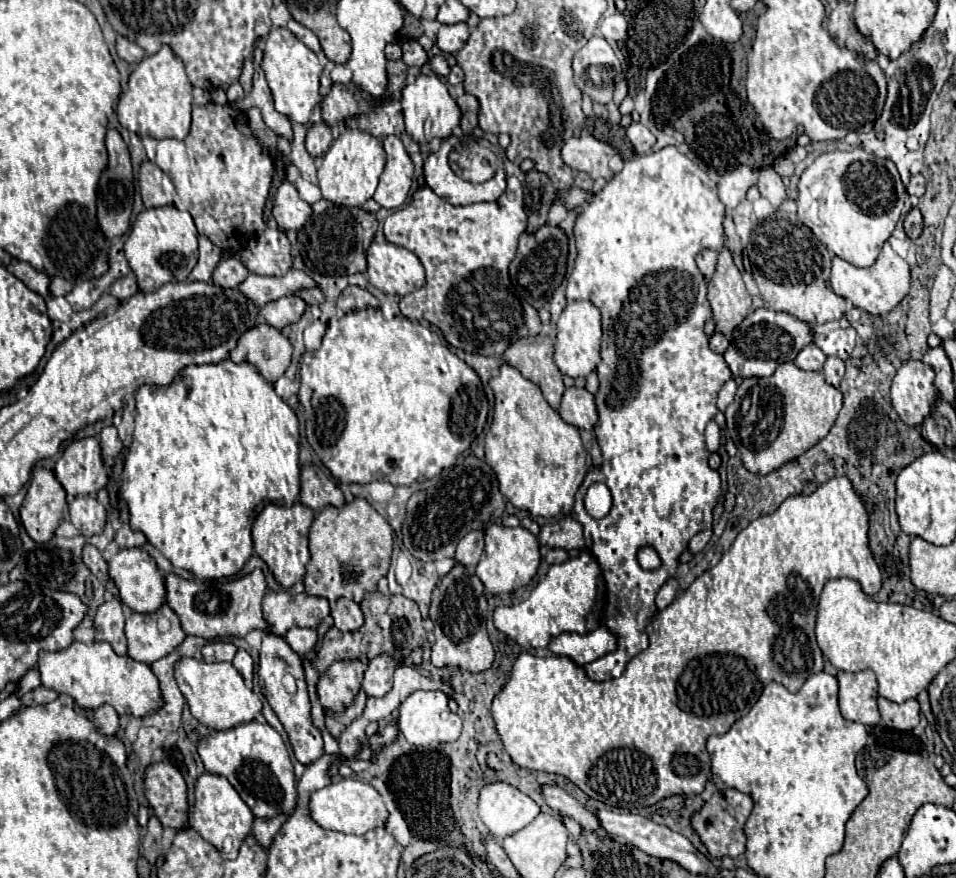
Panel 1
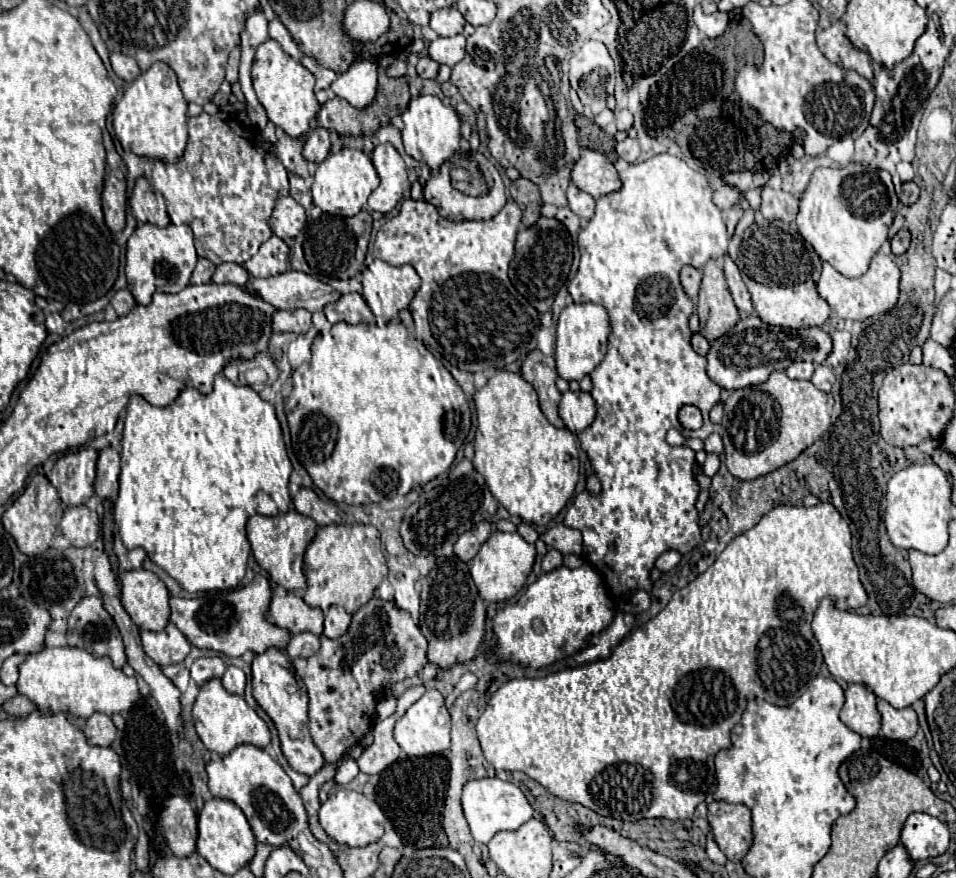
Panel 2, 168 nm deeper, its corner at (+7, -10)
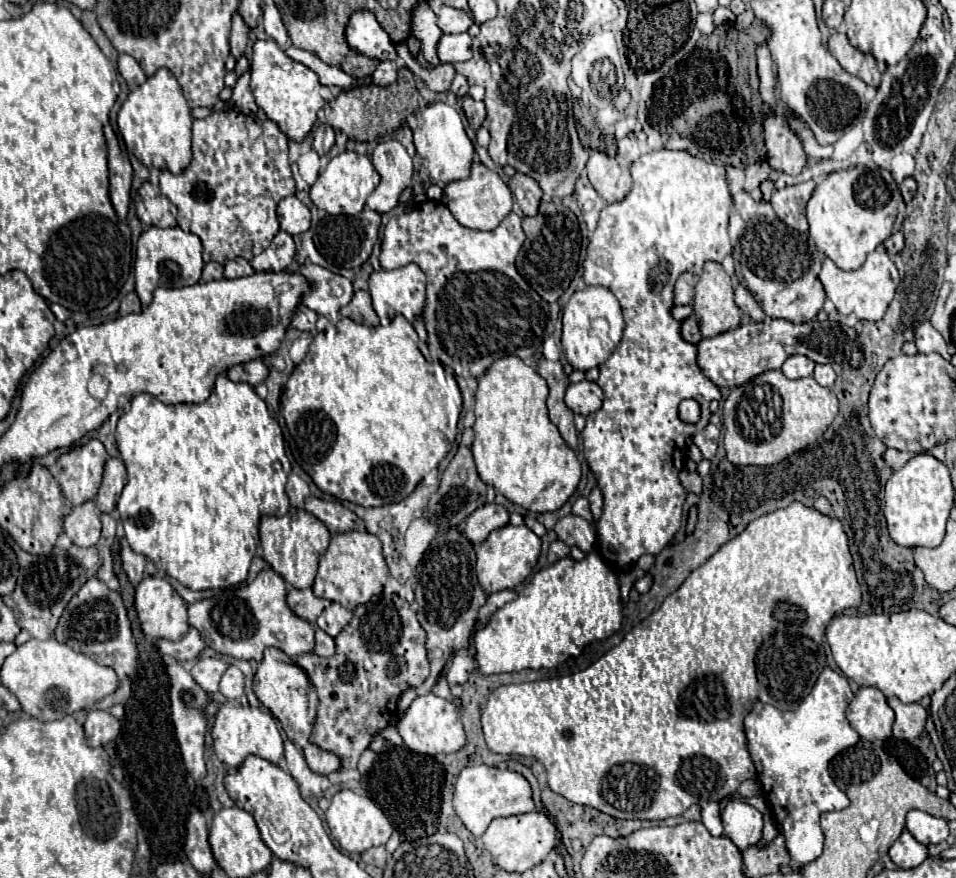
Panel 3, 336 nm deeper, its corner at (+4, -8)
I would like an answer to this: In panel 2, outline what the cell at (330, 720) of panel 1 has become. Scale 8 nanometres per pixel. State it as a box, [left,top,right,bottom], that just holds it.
[292,598,428,762]

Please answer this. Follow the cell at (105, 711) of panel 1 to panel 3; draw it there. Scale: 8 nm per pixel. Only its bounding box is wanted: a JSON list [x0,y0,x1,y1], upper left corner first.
[85,710,119,746]

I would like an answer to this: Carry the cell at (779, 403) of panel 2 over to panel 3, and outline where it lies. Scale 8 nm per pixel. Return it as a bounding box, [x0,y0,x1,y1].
[723,370,837,466]

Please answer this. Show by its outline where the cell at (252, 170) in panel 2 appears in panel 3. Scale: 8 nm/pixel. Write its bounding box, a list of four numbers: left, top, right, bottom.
[161,110,311,264]

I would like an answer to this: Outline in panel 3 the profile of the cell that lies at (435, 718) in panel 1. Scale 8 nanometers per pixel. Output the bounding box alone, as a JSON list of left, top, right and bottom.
[397,692,467,756]

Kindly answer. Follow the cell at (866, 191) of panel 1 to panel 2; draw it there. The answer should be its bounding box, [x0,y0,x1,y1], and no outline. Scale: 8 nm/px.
[796,164,898,276]

